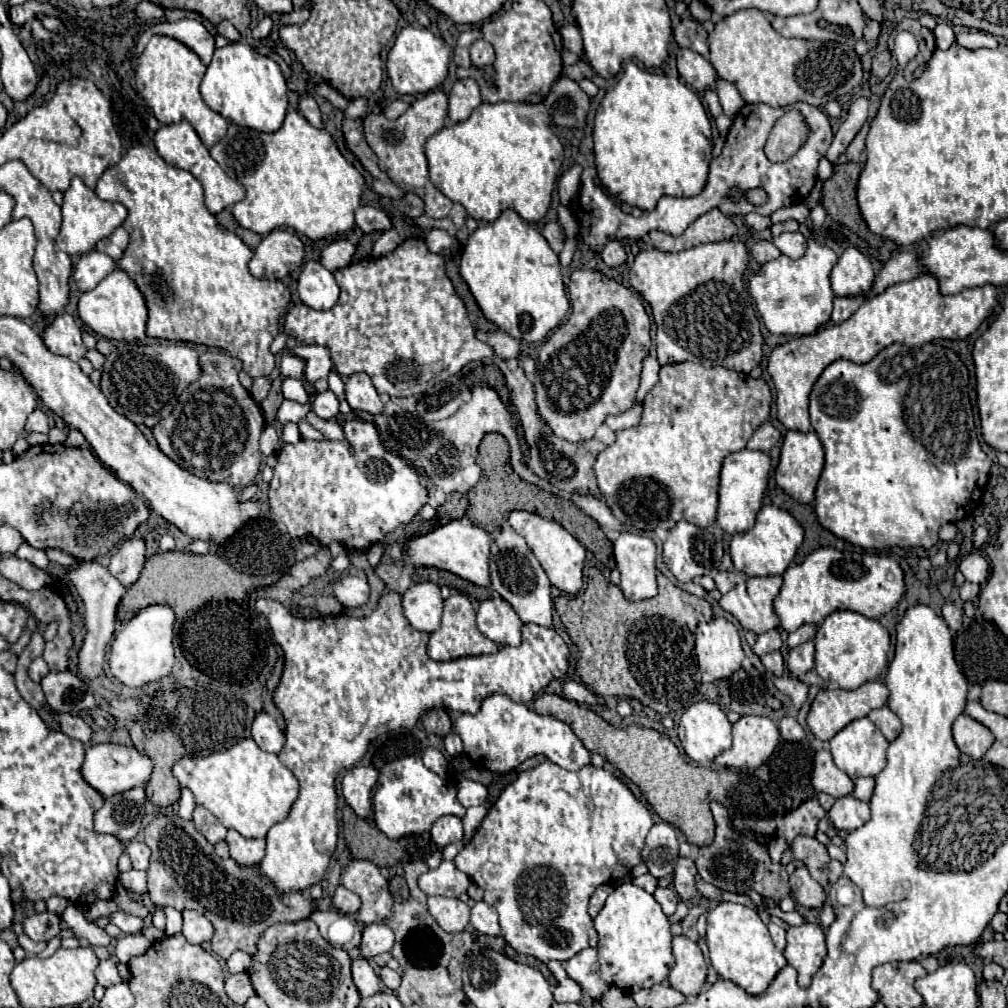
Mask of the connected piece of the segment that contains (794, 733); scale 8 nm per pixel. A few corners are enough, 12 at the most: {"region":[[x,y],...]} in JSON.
{"region":[[791,716],[779,722],[783,740],[799,742],[805,738],[805,730]]}

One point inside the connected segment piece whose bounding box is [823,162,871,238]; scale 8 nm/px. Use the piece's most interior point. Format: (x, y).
(839, 192)

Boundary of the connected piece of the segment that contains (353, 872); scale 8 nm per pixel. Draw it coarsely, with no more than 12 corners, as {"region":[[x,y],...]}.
{"region":[[351,860],[341,884],[361,896],[359,920],[385,922],[393,896],[369,860]]}

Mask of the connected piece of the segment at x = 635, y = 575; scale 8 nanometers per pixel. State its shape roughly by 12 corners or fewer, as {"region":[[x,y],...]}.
{"region":[[621,534],[613,554],[627,600],[657,596],[655,542]]}

